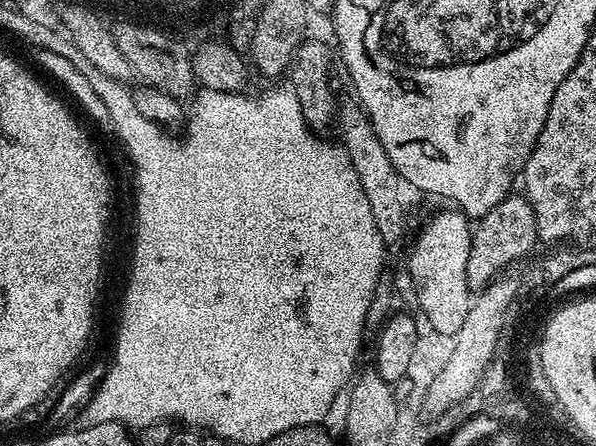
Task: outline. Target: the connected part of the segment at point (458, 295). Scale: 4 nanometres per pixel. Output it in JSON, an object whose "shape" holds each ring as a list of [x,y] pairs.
{"shape":[[[457,210],[438,212],[430,224],[422,228],[418,241],[408,252],[410,280],[418,287],[418,305],[428,321],[442,334],[457,336],[472,303],[472,289],[468,286],[468,250],[471,221]]]}

